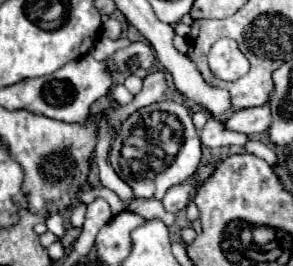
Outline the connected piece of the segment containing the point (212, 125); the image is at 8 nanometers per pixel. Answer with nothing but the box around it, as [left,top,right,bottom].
[200,117,247,149]

